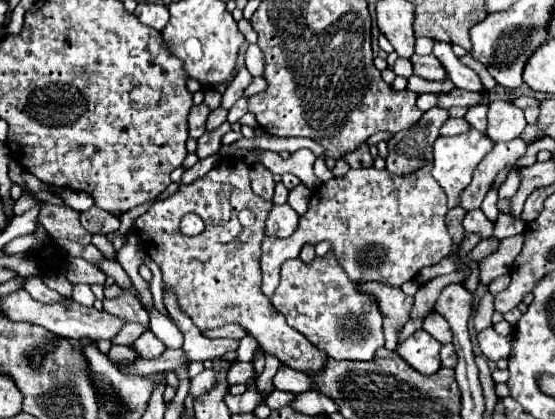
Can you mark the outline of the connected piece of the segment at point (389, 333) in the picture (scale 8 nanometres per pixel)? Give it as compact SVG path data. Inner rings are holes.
M362 283L358 285L360 293L370 293L380 307L380 313L384 315L384 339L386 349L394 351L398 347L398 337L404 327L404 323L410 319L410 311L414 305L414 299L404 295L398 287L388 287L380 283Z

